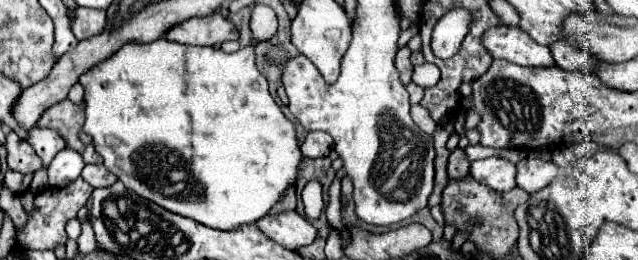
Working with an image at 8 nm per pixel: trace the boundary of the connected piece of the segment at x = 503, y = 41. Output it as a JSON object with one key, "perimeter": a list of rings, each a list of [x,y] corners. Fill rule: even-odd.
{"perimeter":[[[497,26],[483,36],[485,48],[493,54],[493,58],[503,58],[519,66],[531,68],[551,68],[555,60],[547,46],[537,44],[529,34],[511,26]]]}

